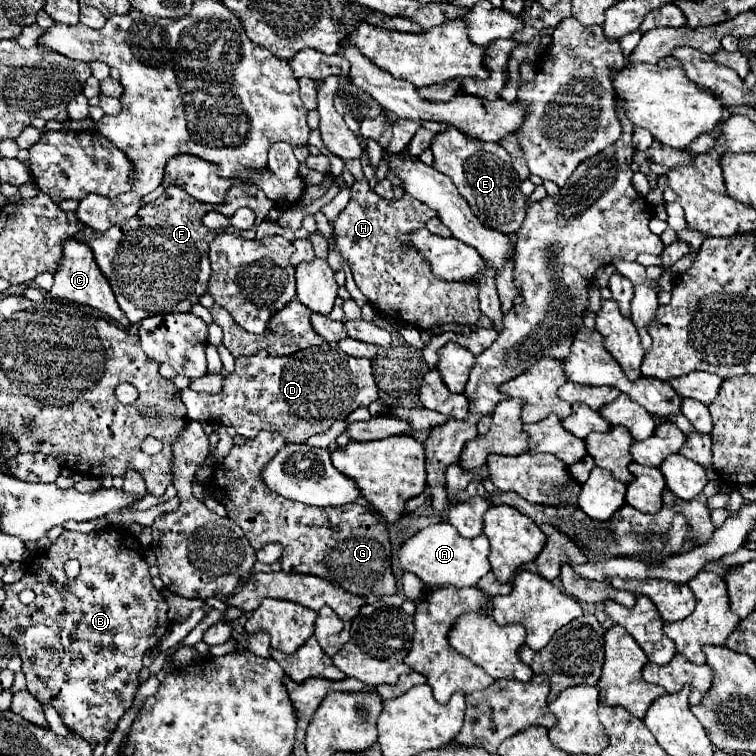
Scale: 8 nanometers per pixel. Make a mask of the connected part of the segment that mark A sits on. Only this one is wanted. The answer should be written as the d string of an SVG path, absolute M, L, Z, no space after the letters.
M444 521L428 525L414 537L410 537L400 549L400 563L404 571L416 573L426 587L454 585L460 589L476 585L490 571L488 553L490 553L488 537L480 535L476 539L466 539L448 521Z

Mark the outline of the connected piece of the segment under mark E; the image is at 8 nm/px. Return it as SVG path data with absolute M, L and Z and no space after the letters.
M448 129L434 137L432 153L432 167L454 181L460 195L468 201L474 215L484 225L506 235L520 229L528 211L528 197L520 191L522 181L512 167L508 151L504 151L498 143L484 143L480 139L472 139L460 133L458 129Z

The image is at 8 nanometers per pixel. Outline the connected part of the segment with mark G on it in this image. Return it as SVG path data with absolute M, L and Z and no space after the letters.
M262 431L244 445L234 445L230 453L212 467L212 475L204 487L226 507L228 517L246 533L254 549L262 549L268 543L282 545L284 551L280 563L284 573L310 573L360 597L370 593L394 595L396 577L390 567L392 543L378 513L368 511L360 503L342 507L310 507L288 501L278 493L272 493L262 481L262 469L286 445L288 441L284 435L274 431Z

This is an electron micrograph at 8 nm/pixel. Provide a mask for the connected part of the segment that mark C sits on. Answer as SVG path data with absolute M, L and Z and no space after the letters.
M70 239L68 243L64 243L64 259L62 259L62 265L60 265L58 273L54 275L54 285L50 289L50 295L52 297L60 297L60 299L68 299L68 301L74 301L74 303L80 303L80 305L94 307L100 313L104 313L110 319L114 319L118 325L122 325L126 329L130 327L130 321L118 309L118 303L114 299L114 293L112 293L110 285L108 285L108 281L104 279L104 275L100 273L98 265L96 265L96 261L92 257L92 251L84 243L78 243L74 239Z

